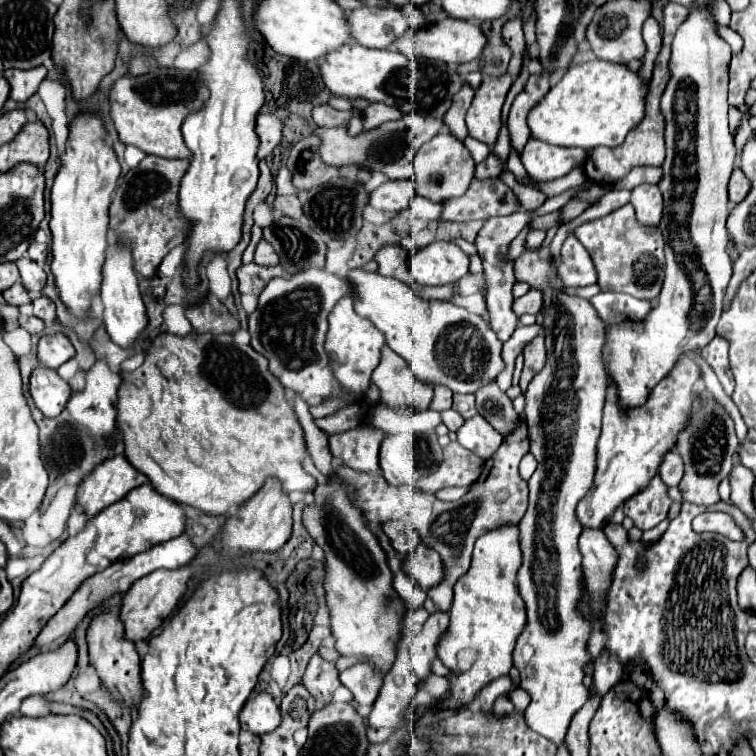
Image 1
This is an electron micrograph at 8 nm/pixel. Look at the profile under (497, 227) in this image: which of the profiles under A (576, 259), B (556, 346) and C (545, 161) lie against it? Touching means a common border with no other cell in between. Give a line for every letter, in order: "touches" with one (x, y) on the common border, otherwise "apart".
A: apart
B: touches (513, 271)
C: apart

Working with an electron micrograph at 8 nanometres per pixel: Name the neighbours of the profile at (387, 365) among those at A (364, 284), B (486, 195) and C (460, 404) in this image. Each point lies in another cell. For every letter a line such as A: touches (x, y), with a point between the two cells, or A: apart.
A: touches (408, 365)
B: apart
C: apart

